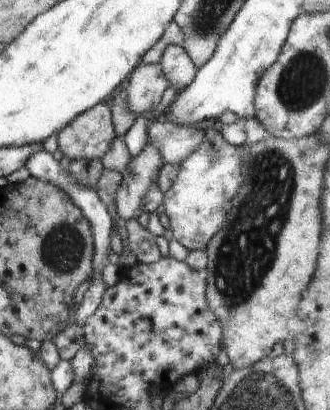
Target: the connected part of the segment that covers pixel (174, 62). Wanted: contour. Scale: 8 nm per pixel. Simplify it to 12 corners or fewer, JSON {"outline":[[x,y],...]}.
{"outline":[[168,45],[161,71],[181,93],[197,73],[183,46]]}

